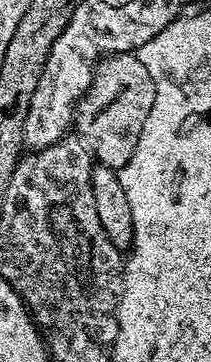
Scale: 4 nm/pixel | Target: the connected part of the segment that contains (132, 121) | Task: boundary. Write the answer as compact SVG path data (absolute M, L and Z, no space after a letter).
M136 54L111 55L96 64L93 83L77 103L75 127L100 166L119 169L131 161L143 125L151 117L151 105L155 105L155 81Z

